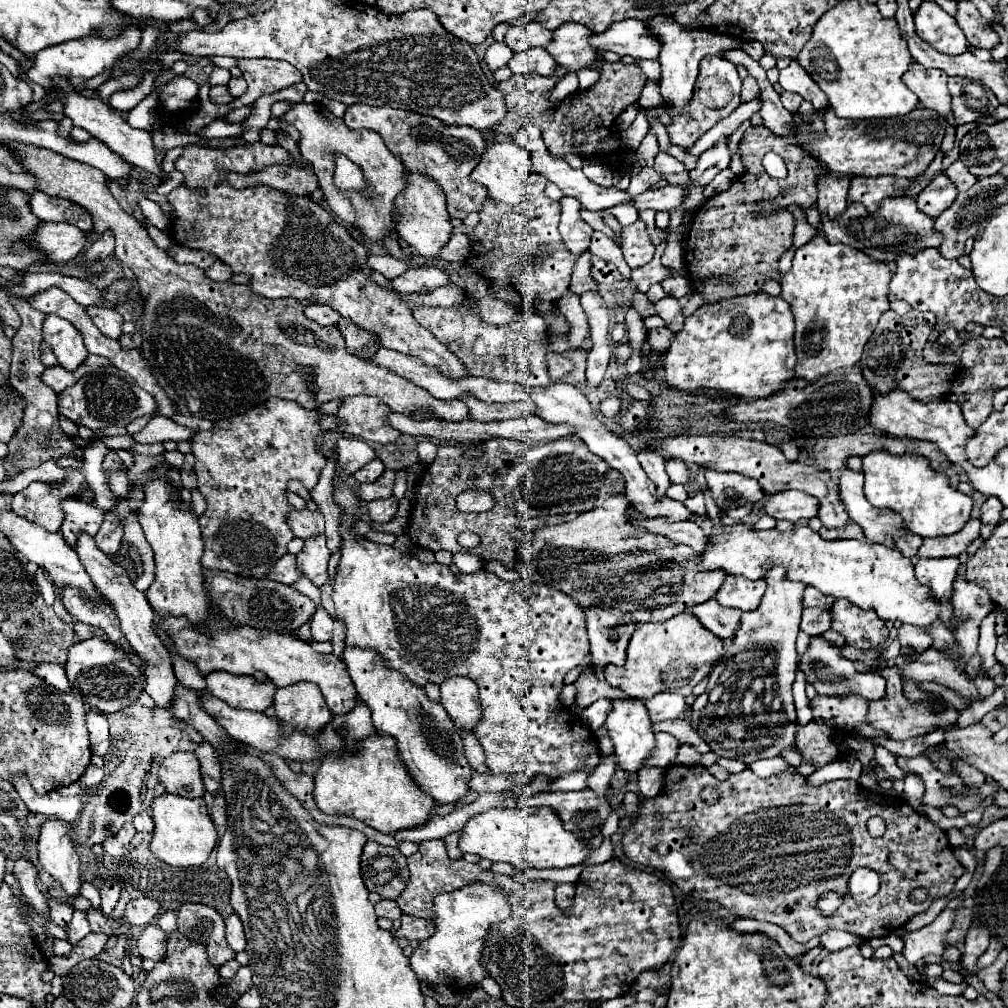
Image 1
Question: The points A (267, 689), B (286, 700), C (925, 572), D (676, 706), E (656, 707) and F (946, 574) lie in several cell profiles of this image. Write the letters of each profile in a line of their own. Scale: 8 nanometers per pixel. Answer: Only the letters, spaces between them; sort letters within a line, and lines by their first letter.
A
B
C F
D E

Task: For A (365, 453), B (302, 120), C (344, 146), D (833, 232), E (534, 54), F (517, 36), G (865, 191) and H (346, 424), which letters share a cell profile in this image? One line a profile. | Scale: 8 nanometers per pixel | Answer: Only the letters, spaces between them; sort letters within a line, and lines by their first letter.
A
B C
D
E
F
G
H

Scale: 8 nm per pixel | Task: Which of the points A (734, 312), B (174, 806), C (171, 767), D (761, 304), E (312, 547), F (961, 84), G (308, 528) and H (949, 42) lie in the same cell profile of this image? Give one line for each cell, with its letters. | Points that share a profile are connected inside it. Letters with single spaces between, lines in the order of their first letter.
A D
B
C
E
F
G
H

